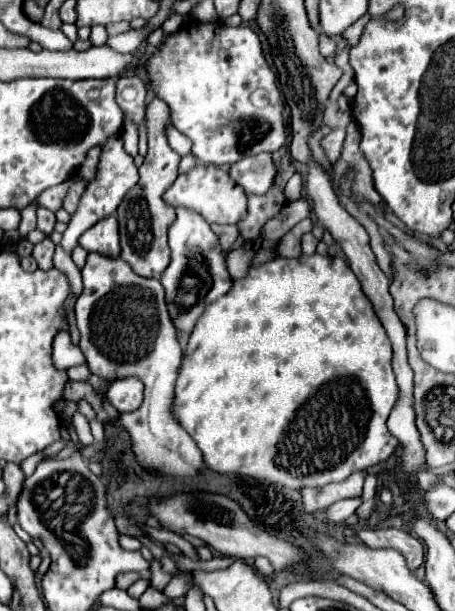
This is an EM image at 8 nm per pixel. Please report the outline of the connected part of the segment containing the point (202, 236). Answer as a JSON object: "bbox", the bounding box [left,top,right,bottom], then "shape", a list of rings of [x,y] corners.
{"bbox":[161,208,233,334],"shape":[[[177,208],[177,218],[169,228],[169,248],[171,248],[171,264],[161,276],[161,284],[165,288],[165,300],[171,314],[171,320],[179,332],[191,334],[197,318],[203,308],[213,300],[221,298],[233,286],[233,280],[225,266],[223,250],[219,248],[219,240],[207,220],[189,208]]]}

